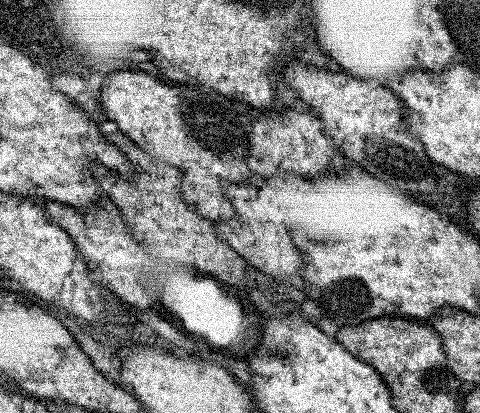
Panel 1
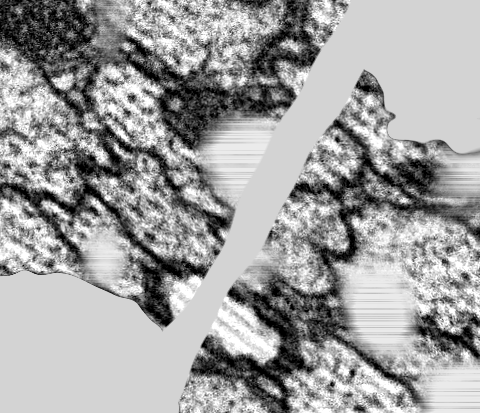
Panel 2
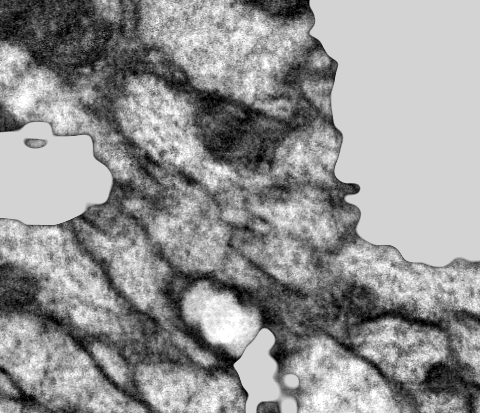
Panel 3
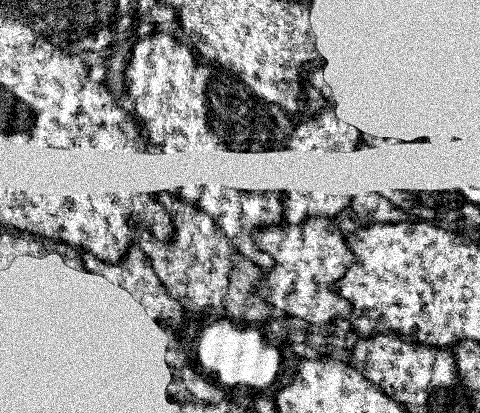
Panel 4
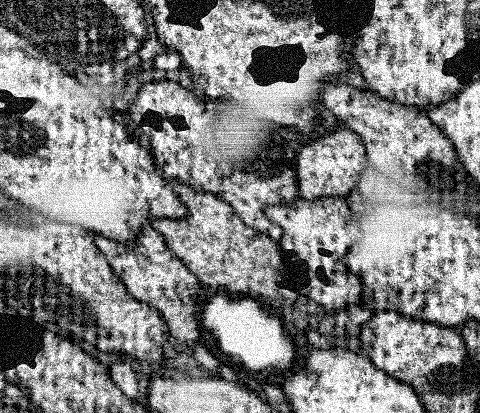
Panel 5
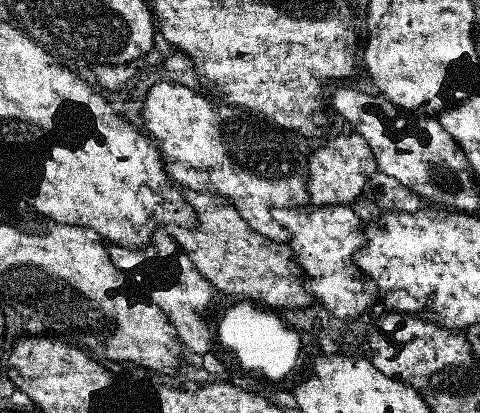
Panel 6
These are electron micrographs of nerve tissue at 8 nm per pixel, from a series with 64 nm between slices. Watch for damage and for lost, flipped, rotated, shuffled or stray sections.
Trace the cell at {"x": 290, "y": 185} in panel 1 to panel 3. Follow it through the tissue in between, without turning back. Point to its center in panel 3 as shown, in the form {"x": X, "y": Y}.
{"x": 301, "y": 222}

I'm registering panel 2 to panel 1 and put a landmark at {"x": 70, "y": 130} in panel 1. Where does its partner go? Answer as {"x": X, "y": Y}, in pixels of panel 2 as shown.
{"x": 50, "y": 119}

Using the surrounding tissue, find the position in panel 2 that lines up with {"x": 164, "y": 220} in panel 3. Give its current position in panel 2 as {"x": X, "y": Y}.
{"x": 145, "y": 210}

